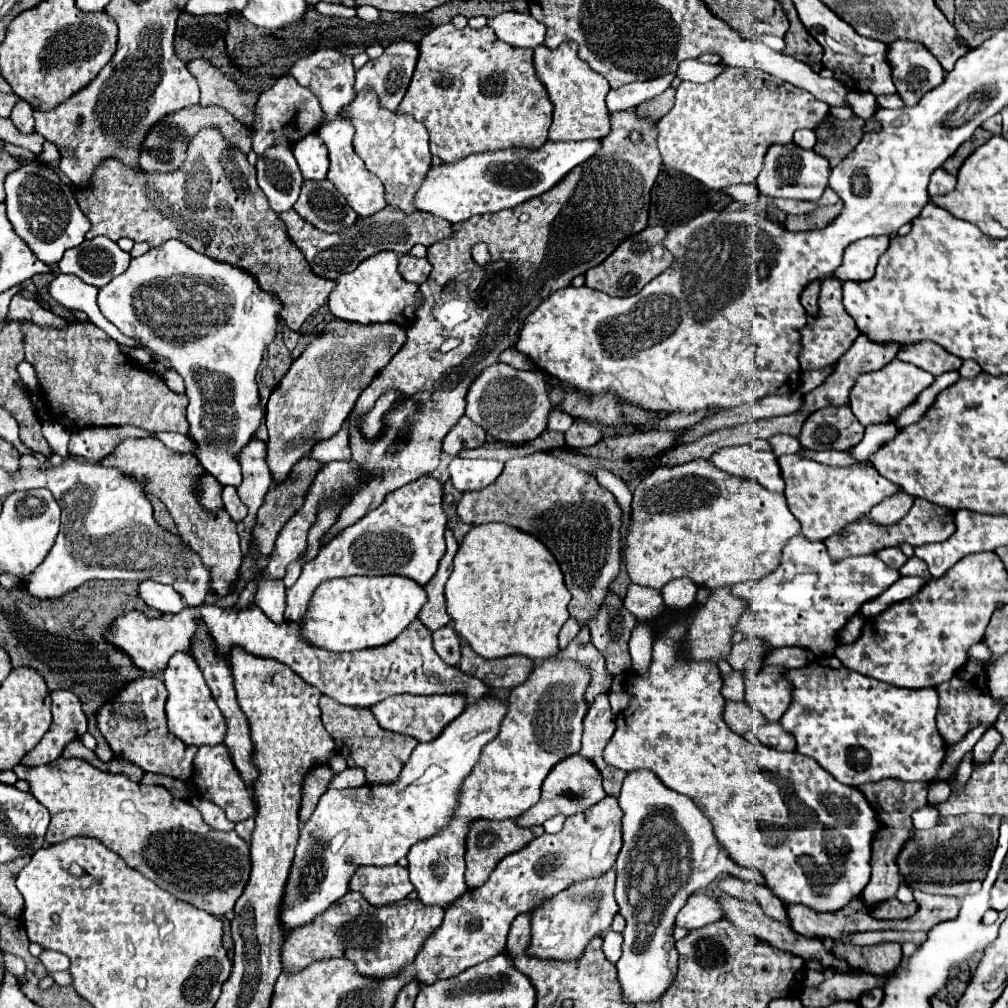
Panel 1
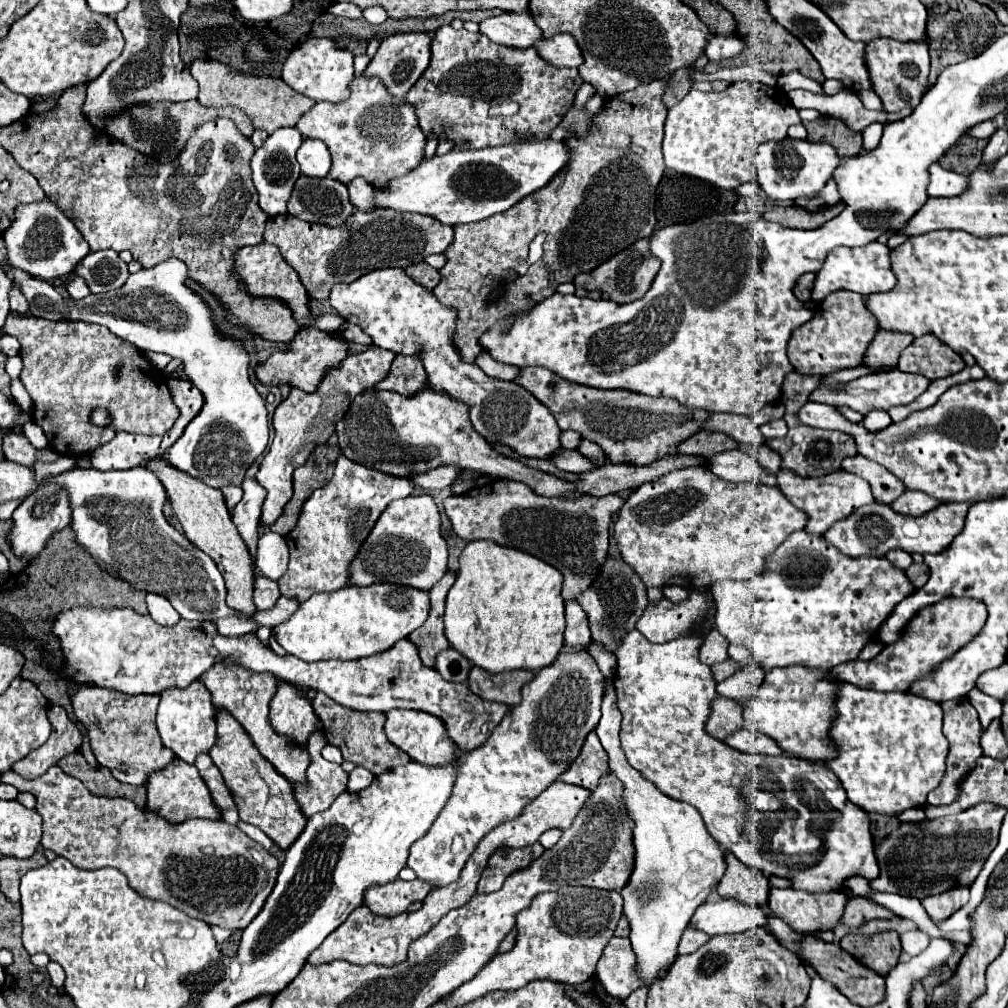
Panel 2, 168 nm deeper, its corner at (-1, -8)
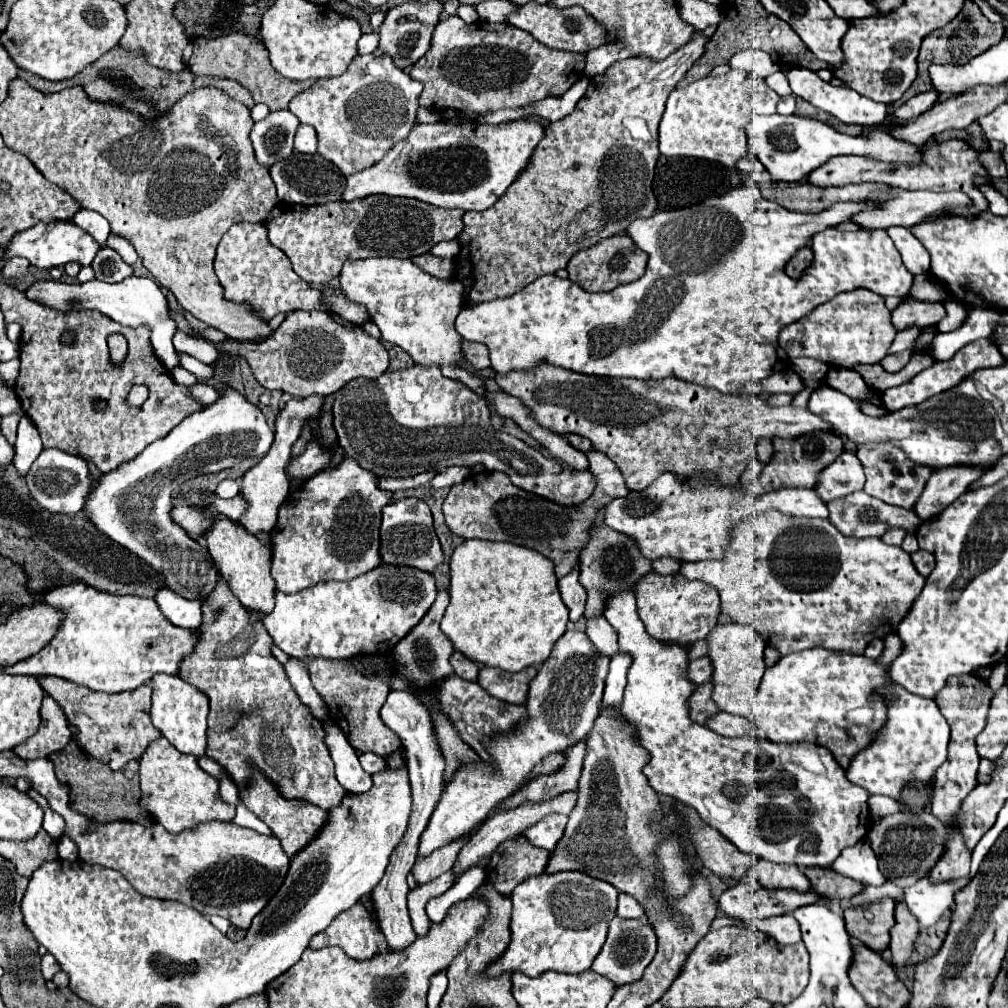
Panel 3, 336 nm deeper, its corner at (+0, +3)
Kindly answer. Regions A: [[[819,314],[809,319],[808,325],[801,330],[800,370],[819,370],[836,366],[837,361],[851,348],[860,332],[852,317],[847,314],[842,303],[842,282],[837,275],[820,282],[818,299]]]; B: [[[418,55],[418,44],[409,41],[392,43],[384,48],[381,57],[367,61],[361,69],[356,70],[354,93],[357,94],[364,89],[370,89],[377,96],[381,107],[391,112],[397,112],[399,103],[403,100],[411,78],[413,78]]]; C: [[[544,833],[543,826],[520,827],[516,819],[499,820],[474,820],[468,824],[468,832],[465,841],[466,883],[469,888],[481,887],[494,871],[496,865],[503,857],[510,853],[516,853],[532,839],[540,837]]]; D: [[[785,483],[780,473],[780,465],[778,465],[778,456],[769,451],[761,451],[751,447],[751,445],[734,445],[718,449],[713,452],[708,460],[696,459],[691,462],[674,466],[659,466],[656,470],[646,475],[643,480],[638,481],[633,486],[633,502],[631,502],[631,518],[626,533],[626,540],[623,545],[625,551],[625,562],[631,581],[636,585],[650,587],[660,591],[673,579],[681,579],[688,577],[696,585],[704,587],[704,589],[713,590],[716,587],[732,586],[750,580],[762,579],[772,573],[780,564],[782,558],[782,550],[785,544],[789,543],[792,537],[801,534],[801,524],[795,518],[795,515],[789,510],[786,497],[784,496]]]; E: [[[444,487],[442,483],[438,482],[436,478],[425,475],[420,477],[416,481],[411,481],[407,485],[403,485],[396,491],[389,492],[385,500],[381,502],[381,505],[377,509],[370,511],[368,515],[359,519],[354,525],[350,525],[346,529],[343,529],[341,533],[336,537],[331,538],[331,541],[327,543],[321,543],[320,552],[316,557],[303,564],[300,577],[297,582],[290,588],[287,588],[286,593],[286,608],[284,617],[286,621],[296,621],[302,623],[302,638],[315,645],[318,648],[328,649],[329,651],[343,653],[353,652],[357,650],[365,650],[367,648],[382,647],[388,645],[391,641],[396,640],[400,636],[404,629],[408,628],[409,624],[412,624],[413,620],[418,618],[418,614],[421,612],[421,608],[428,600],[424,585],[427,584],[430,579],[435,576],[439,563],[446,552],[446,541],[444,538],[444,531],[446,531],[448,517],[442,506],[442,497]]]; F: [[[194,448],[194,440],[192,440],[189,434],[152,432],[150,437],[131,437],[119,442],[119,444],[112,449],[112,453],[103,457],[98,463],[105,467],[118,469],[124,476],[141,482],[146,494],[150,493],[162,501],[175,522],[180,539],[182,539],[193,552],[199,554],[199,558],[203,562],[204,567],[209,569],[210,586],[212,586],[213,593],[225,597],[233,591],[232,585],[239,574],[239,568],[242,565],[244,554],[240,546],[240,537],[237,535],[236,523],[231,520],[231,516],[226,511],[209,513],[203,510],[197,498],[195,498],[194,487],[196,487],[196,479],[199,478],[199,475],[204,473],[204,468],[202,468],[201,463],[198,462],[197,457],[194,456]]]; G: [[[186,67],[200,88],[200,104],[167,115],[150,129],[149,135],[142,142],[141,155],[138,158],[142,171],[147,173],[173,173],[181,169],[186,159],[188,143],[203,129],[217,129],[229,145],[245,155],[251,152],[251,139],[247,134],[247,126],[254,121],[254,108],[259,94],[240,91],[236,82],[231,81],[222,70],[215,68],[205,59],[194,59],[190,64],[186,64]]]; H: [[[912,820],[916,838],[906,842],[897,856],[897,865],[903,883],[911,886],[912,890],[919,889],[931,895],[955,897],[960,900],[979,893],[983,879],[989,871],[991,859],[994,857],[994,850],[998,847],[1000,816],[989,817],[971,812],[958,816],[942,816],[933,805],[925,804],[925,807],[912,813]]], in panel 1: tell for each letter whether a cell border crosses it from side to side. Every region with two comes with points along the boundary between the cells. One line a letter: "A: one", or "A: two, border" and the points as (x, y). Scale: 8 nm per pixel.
A: one
B: one
C: one
D: two, border (708, 459), (720, 470), (755, 480), (769, 490), (783, 494)
E: two, border (423, 586), (400, 574), (354, 574), (329, 578), (309, 597), (308, 608), (301, 621)
F: two, border (150, 437), (160, 440), (175, 451), (190, 451), (193, 453)
G: two, border (199, 104), (221, 106), (236, 120), (246, 126)
H: two, border (942, 816), (935, 826), (928, 829), (914, 830)

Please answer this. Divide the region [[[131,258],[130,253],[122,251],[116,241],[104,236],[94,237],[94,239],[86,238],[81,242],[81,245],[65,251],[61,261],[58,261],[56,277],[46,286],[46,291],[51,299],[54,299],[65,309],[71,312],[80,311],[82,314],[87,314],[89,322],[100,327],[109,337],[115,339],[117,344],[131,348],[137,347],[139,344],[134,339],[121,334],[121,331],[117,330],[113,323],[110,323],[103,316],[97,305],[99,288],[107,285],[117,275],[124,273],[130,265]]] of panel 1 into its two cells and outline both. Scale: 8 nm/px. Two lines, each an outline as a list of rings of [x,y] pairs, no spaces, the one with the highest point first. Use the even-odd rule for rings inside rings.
[[[104,236],[86,238],[81,245],[65,251],[56,271],[101,288],[124,273],[131,258],[130,253],[122,251],[116,241]]]
[[[57,272],[55,279],[46,286],[46,291],[51,299],[54,299],[65,309],[71,312],[80,311],[82,314],[87,314],[89,322],[100,327],[109,337],[115,339],[117,344],[131,348],[139,346],[134,339],[121,334],[121,331],[117,330],[113,323],[110,323],[103,316],[97,305],[98,287],[88,285],[88,283],[84,283],[81,279],[71,274]]]

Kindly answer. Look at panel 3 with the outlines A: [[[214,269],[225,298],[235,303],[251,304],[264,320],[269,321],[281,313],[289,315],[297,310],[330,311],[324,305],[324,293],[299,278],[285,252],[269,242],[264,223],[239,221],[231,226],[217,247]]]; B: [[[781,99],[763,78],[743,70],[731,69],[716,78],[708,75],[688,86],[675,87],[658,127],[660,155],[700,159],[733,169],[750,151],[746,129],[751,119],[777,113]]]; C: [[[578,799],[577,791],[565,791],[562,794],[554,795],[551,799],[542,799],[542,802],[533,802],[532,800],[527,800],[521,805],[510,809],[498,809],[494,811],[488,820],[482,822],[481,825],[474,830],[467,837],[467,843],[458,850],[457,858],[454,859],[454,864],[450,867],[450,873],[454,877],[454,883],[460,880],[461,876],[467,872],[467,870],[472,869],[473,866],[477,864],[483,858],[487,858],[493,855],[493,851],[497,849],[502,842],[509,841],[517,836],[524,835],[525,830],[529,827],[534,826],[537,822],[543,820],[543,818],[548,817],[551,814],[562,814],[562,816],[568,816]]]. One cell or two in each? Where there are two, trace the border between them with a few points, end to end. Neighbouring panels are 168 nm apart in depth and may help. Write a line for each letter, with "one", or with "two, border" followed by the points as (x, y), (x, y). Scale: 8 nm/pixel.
A: one
B: one
C: one

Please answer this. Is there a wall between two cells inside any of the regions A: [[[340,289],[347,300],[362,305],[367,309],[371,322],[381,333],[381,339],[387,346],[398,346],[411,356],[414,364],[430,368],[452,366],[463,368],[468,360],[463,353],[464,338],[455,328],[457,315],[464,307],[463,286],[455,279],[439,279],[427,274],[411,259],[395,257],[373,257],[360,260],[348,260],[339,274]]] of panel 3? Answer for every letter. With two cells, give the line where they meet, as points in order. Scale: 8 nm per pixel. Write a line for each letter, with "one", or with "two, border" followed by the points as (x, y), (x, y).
A: one

